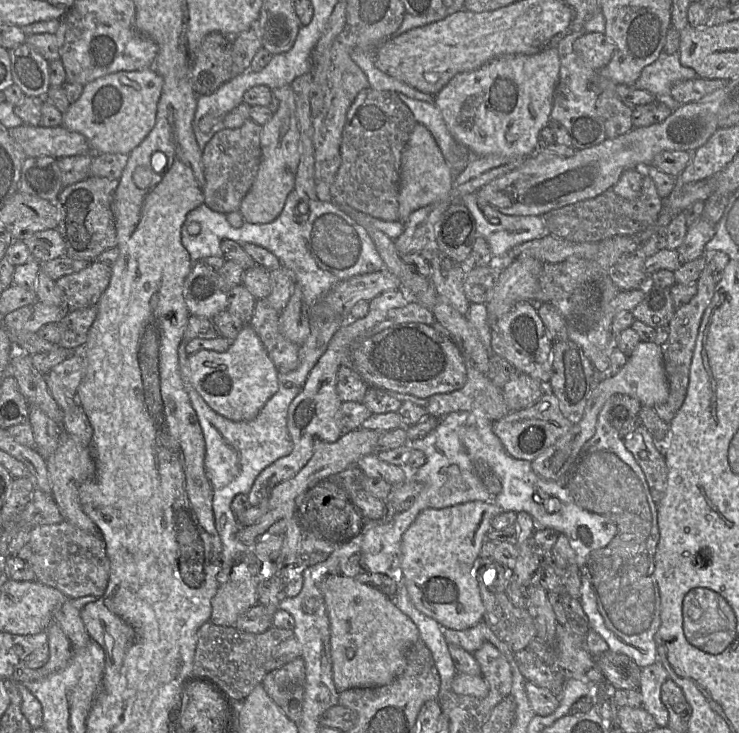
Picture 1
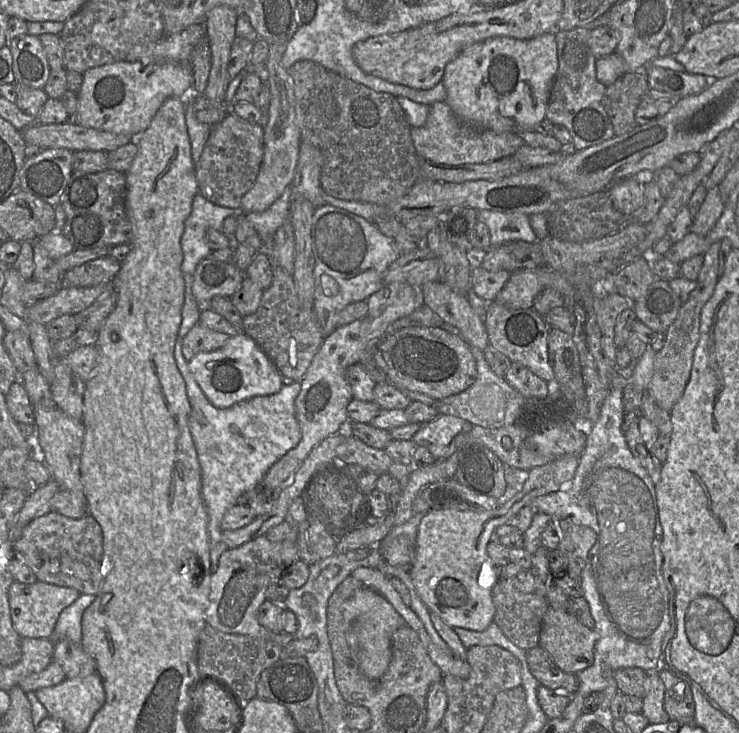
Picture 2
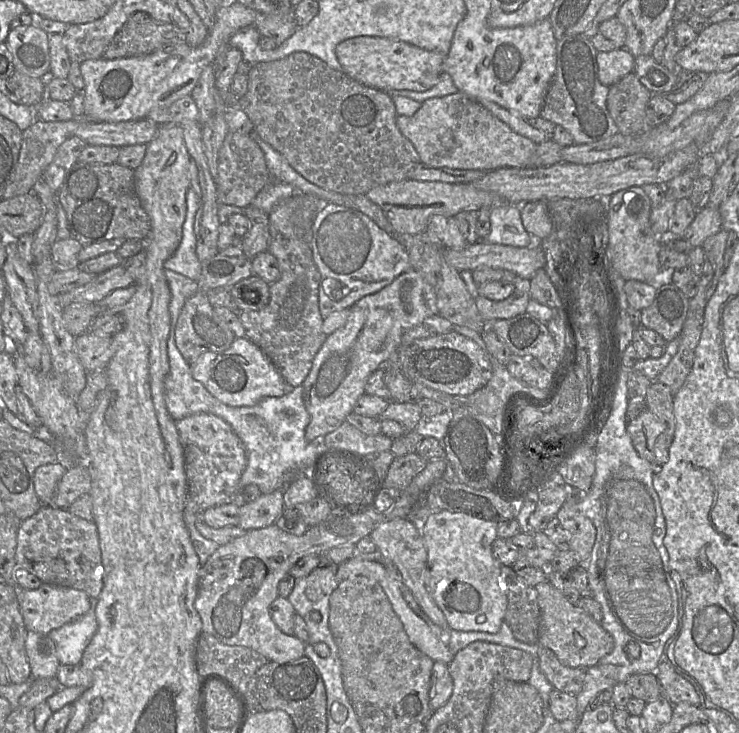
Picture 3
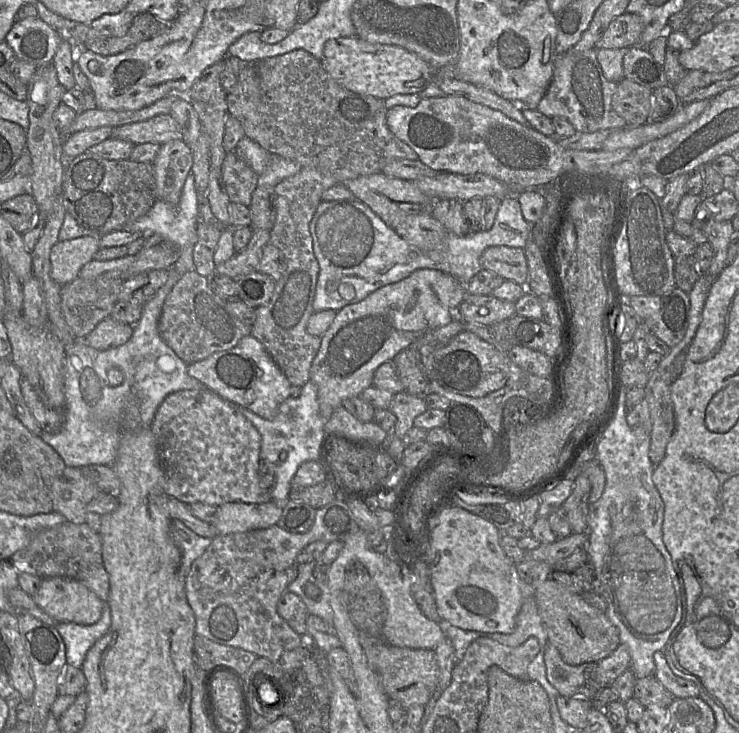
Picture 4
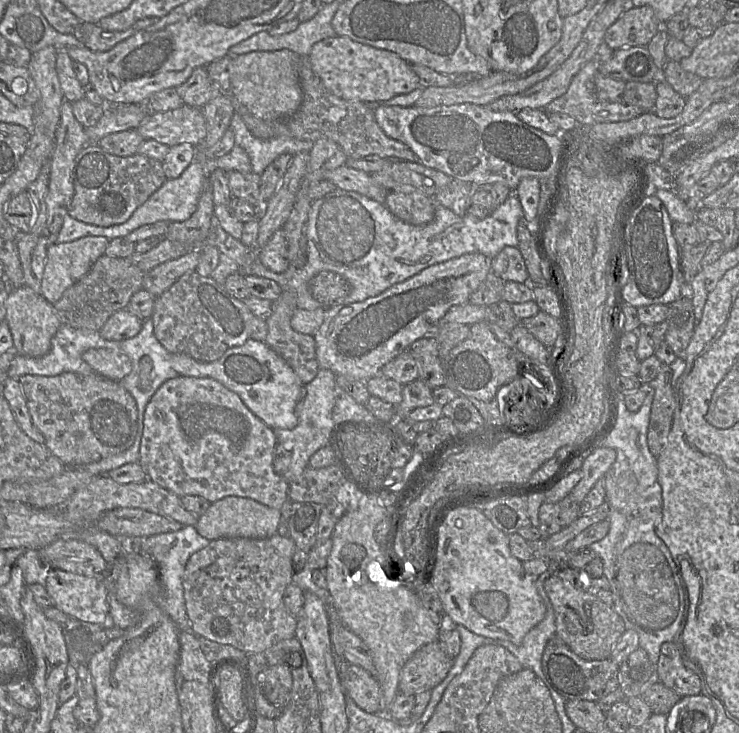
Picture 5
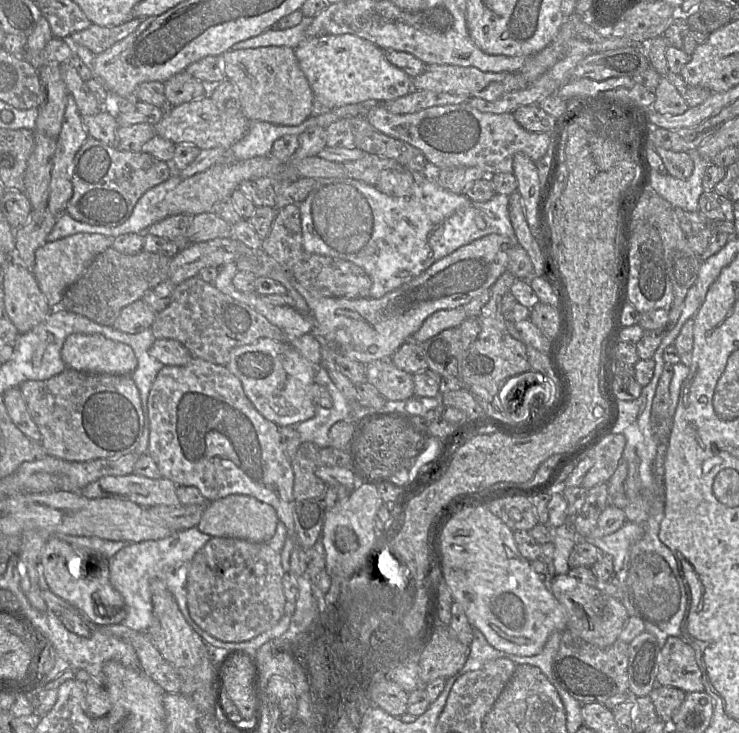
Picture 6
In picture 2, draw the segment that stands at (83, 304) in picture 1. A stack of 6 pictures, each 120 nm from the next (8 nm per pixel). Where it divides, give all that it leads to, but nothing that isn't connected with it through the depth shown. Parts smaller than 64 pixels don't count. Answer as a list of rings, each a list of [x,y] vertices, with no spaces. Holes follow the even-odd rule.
[[[111,256],[86,262],[64,272],[62,288],[94,287],[113,281],[121,267],[121,262]]]

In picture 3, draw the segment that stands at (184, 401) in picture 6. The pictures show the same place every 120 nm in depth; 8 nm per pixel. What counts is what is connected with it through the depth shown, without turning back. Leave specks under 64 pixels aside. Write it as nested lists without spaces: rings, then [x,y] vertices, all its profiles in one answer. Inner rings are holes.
[[[198,413],[176,421],[180,442],[184,449],[187,476],[187,499],[196,502],[200,509],[237,503],[237,486],[247,465],[247,452],[242,440],[231,425],[221,417],[209,413]]]

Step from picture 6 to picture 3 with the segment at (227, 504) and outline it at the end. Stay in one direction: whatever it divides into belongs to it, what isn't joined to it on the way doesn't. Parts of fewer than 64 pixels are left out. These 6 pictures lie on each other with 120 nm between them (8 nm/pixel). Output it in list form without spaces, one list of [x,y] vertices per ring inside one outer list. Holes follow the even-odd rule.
[[[283,490],[261,494],[256,500],[239,506],[238,527],[247,531],[274,524],[284,510]]]

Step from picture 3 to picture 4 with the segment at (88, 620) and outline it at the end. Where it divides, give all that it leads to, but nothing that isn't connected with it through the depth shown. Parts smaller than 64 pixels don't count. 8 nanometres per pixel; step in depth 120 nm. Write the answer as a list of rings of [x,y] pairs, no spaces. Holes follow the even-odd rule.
[[[104,603],[101,618],[94,624],[59,623],[55,628],[66,647],[67,664],[81,667],[89,649],[102,638],[111,626],[111,609]]]

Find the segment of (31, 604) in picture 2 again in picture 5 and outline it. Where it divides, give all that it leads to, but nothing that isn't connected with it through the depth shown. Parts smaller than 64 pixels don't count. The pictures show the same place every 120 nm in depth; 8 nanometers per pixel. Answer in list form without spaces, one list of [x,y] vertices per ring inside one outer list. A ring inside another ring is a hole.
[[[50,569],[45,588],[54,606],[82,623],[102,625],[109,615],[106,581]]]

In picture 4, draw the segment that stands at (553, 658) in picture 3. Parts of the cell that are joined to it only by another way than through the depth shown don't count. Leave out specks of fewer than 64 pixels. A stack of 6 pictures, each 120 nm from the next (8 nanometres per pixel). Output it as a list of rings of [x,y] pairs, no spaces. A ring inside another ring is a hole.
[[[549,641],[545,645],[544,662],[549,683],[563,697],[592,700],[604,688],[597,680],[597,663],[569,665]]]

